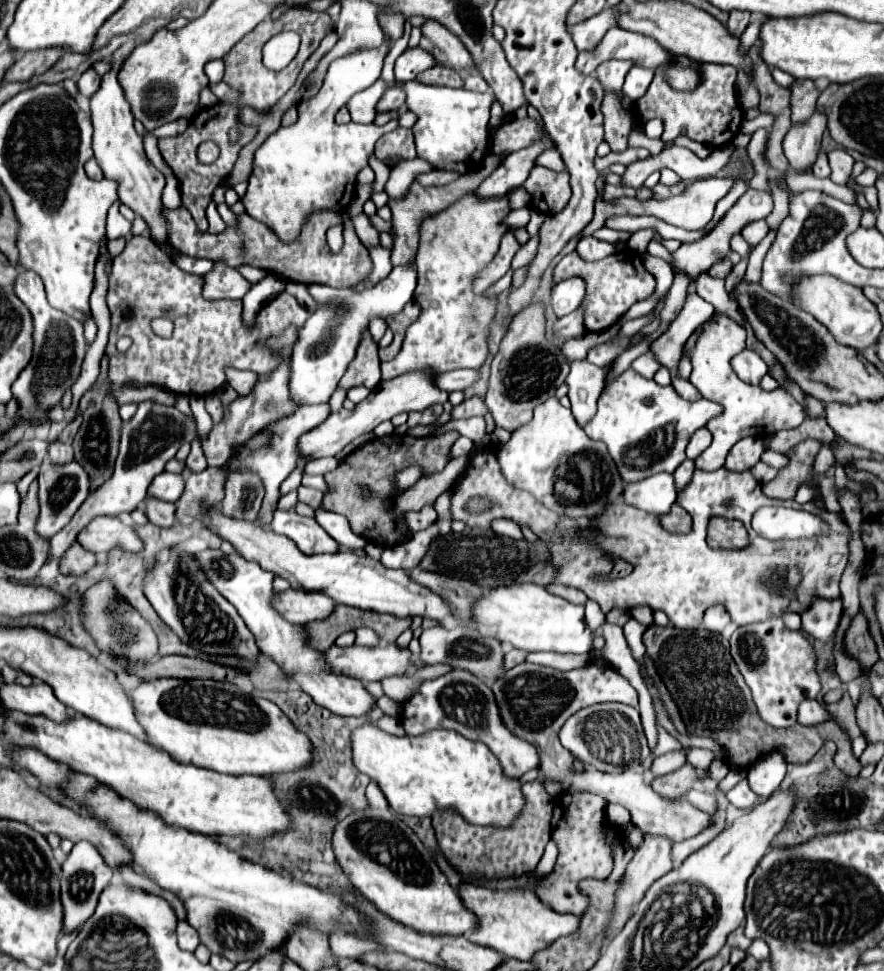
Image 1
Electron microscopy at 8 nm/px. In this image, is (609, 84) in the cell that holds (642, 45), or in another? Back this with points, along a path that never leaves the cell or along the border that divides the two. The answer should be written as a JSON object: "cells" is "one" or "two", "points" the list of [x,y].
{"cells":"two","points":[[594,74],[595,69],[597,69],[597,67],[602,62],[611,60],[612,58],[621,58],[625,61],[634,61],[635,65]]}

